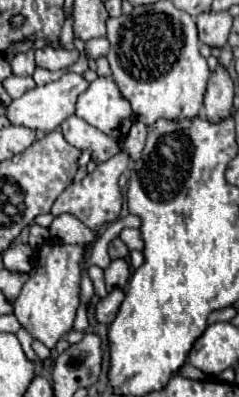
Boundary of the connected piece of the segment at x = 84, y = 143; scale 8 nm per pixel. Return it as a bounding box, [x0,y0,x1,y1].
[61,115,121,165]

